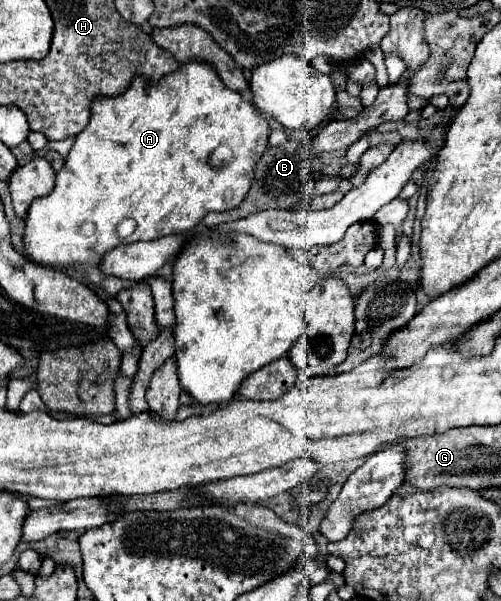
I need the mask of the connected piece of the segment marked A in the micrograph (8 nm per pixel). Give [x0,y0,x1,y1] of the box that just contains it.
[23,61,269,267]

